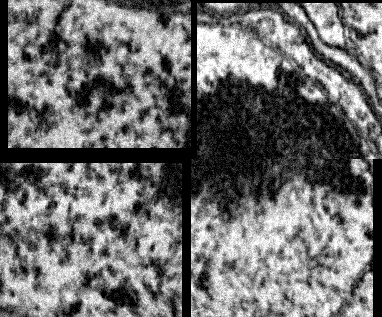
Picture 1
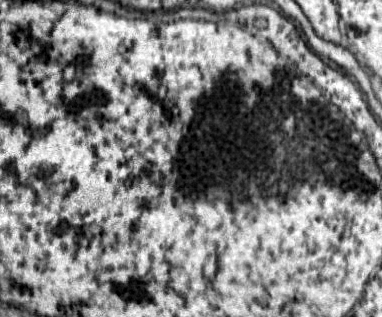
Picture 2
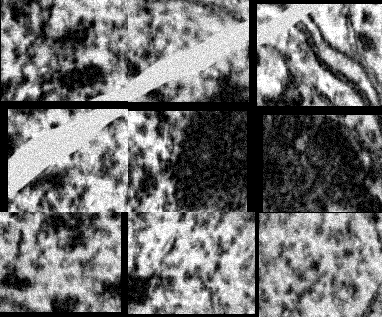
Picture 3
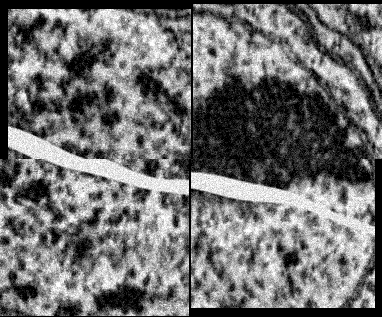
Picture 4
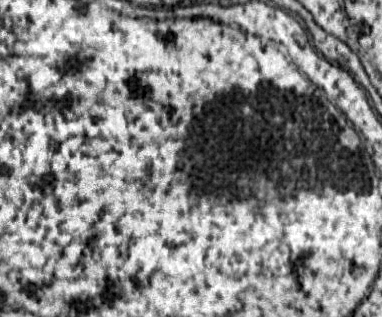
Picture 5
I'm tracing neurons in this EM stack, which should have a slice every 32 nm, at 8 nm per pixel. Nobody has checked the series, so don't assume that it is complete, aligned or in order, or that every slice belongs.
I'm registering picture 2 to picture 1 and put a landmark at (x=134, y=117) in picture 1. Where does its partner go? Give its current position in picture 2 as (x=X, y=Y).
(x=126, y=128)

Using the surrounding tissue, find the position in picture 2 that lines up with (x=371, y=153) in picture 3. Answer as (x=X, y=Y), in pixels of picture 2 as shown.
(x=359, y=132)

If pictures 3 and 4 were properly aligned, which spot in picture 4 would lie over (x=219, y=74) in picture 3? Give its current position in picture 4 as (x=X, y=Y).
(x=223, y=66)

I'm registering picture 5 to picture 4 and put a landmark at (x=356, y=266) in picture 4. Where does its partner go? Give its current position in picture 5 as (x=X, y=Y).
(x=365, y=271)

